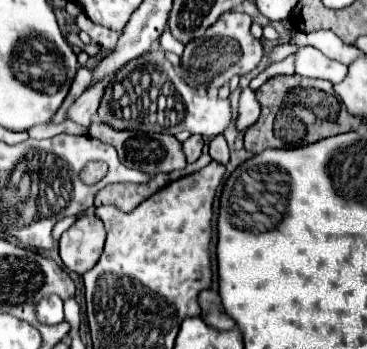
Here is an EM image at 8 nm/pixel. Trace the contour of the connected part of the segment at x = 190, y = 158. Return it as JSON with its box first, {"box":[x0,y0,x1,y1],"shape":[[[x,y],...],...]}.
{"box":[184,135,204,163],"shape":[[[192,135],[188,141],[184,141],[184,153],[186,153],[188,163],[194,163],[202,155],[202,145],[204,141],[198,135]]]}

